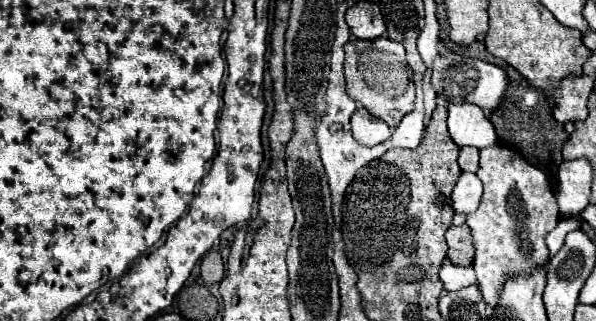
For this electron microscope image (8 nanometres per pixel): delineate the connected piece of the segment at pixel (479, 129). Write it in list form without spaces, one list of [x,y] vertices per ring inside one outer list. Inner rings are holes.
[[[451,104],[447,126],[451,140],[461,148],[463,146],[485,148],[495,144],[497,140],[493,124],[485,118],[483,110],[475,104]]]

